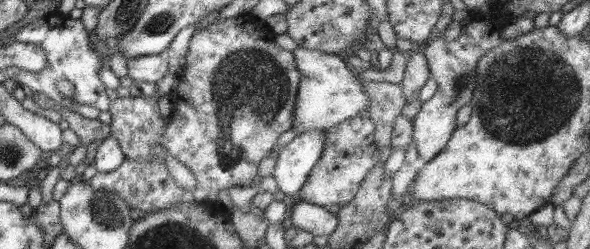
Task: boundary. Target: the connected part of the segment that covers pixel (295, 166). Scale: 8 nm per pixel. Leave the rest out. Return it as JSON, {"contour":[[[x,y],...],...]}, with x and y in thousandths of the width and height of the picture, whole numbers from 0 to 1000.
{"contour":[[[541,518],[515,526],[473,598],[459,695],[471,767],[498,783],[515,743],[524,687],[542,639],[549,538]]]}

